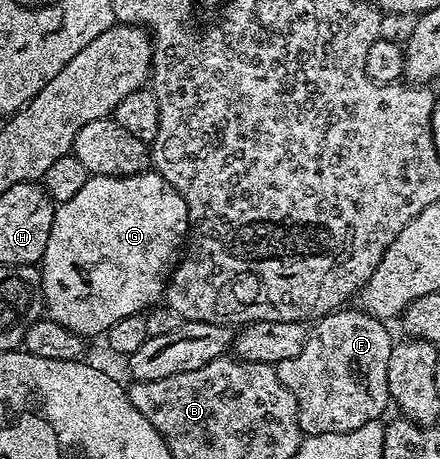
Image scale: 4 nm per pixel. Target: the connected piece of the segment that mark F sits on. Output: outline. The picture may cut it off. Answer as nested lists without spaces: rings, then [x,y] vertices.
[[[340,308],[324,318],[318,319],[310,327],[305,348],[293,360],[281,360],[277,367],[281,384],[293,392],[293,400],[297,400],[299,427],[304,436],[325,436],[337,432],[353,432],[353,428],[361,428],[361,424],[378,422],[384,416],[387,406],[392,405],[389,396],[389,356],[393,345],[393,337],[386,330],[384,323],[366,314],[361,308]]]

